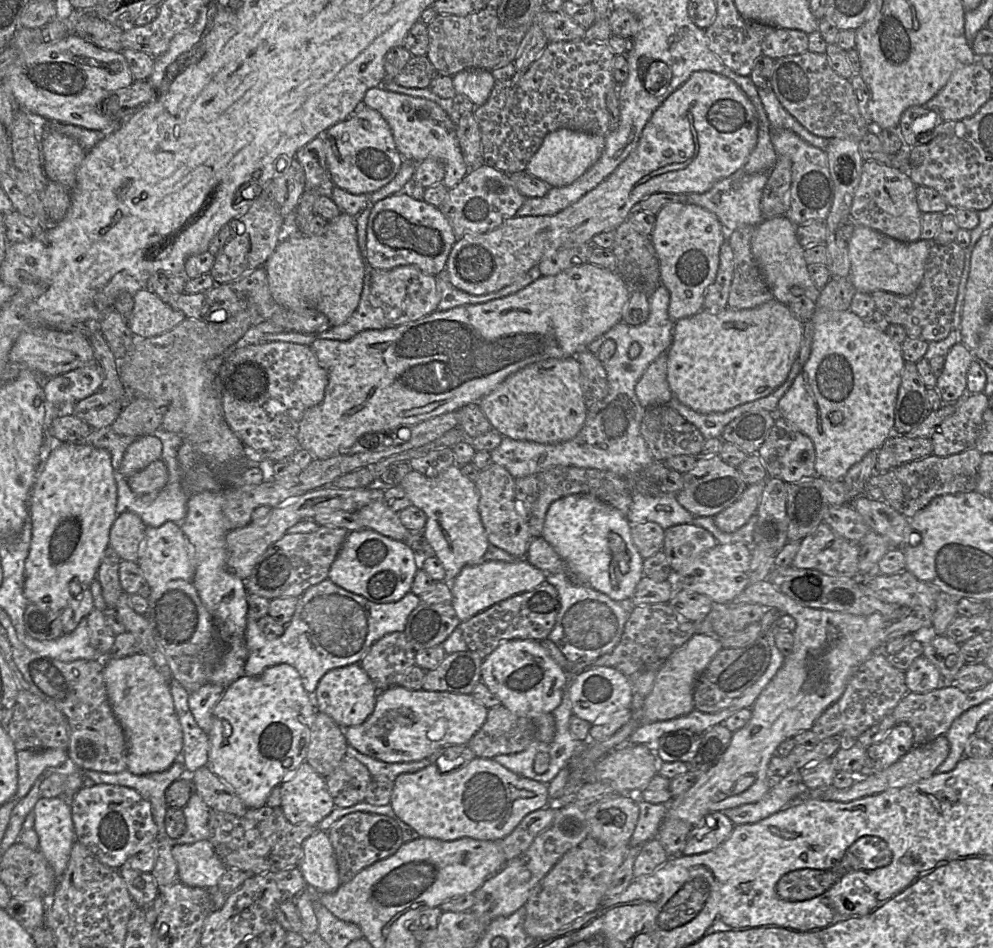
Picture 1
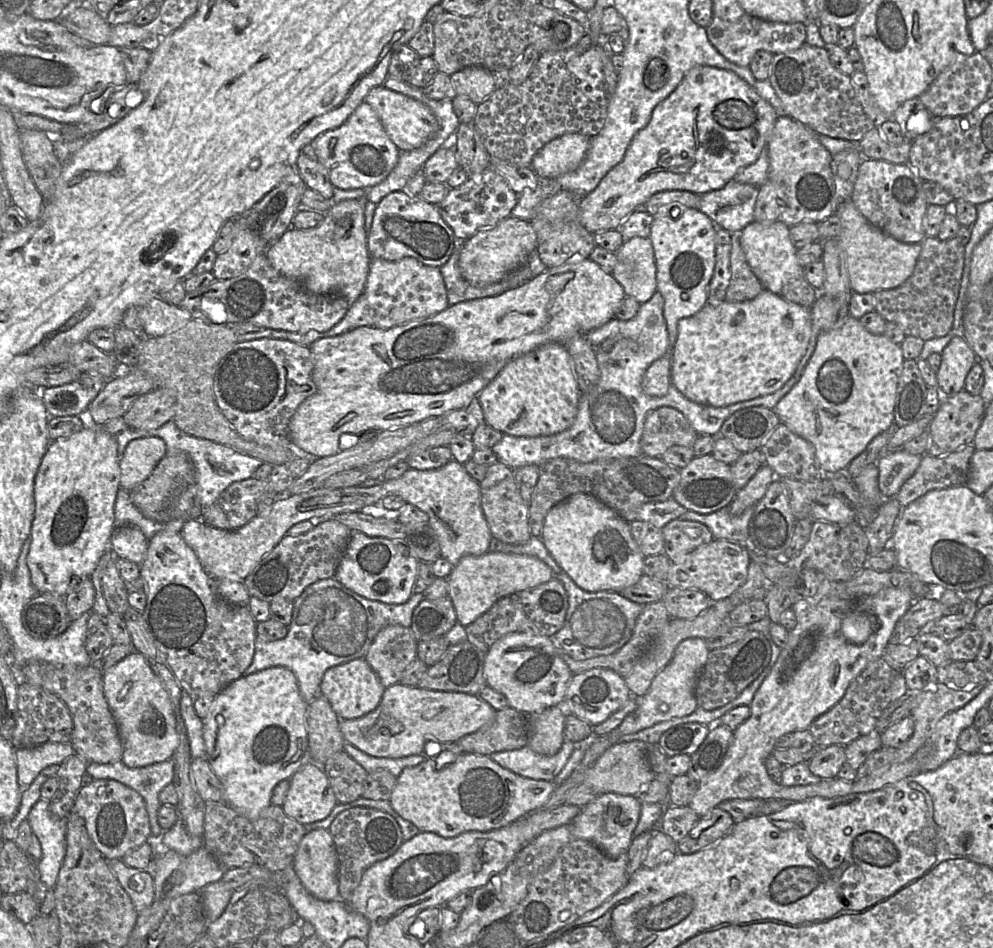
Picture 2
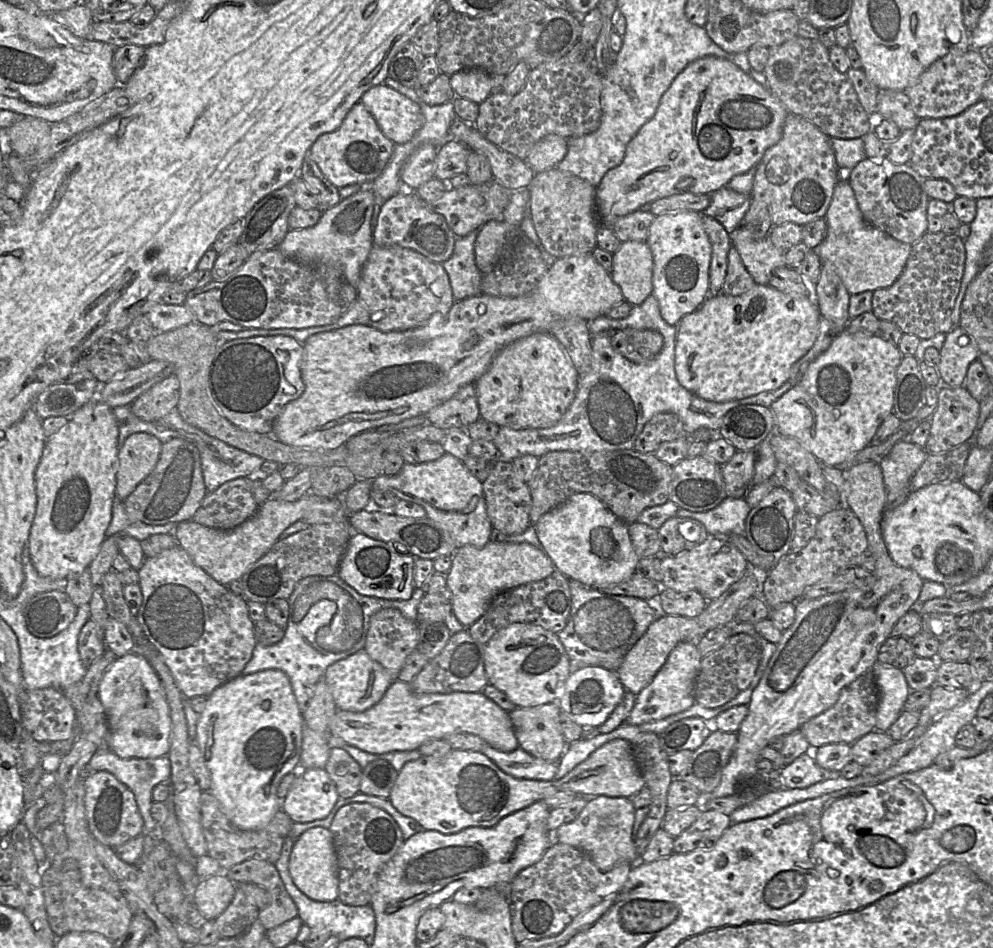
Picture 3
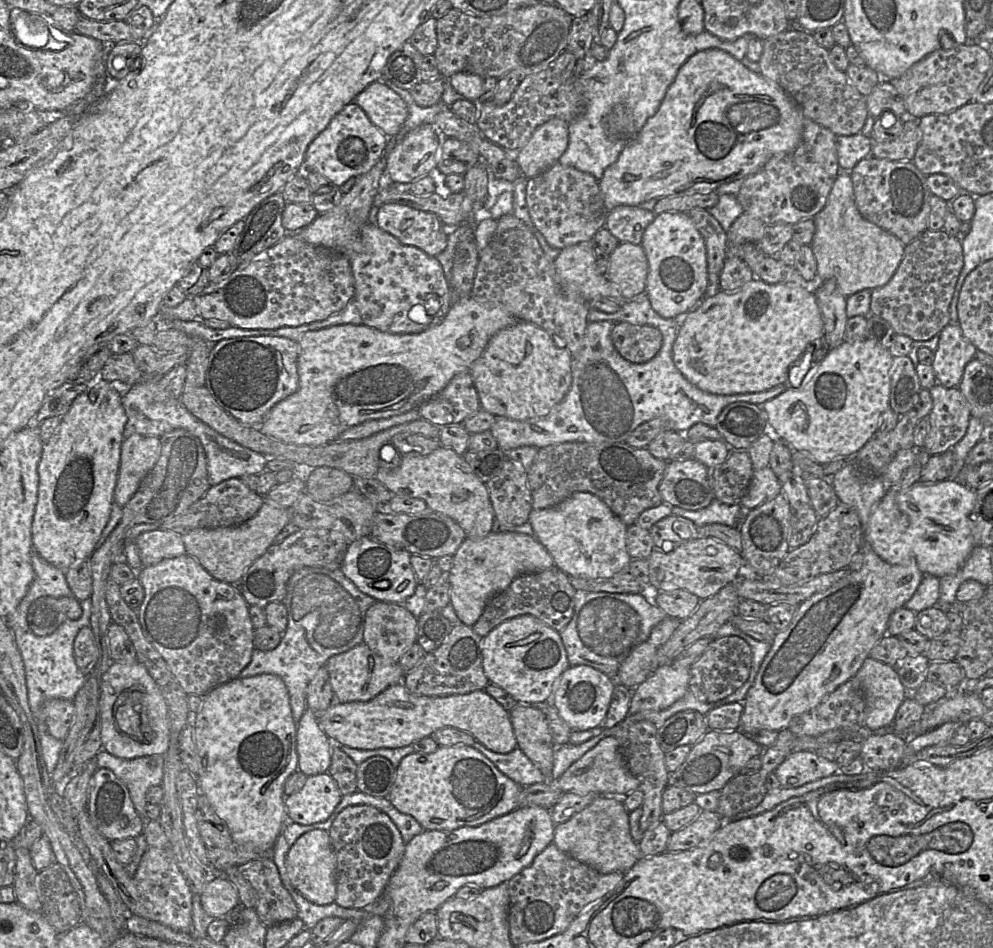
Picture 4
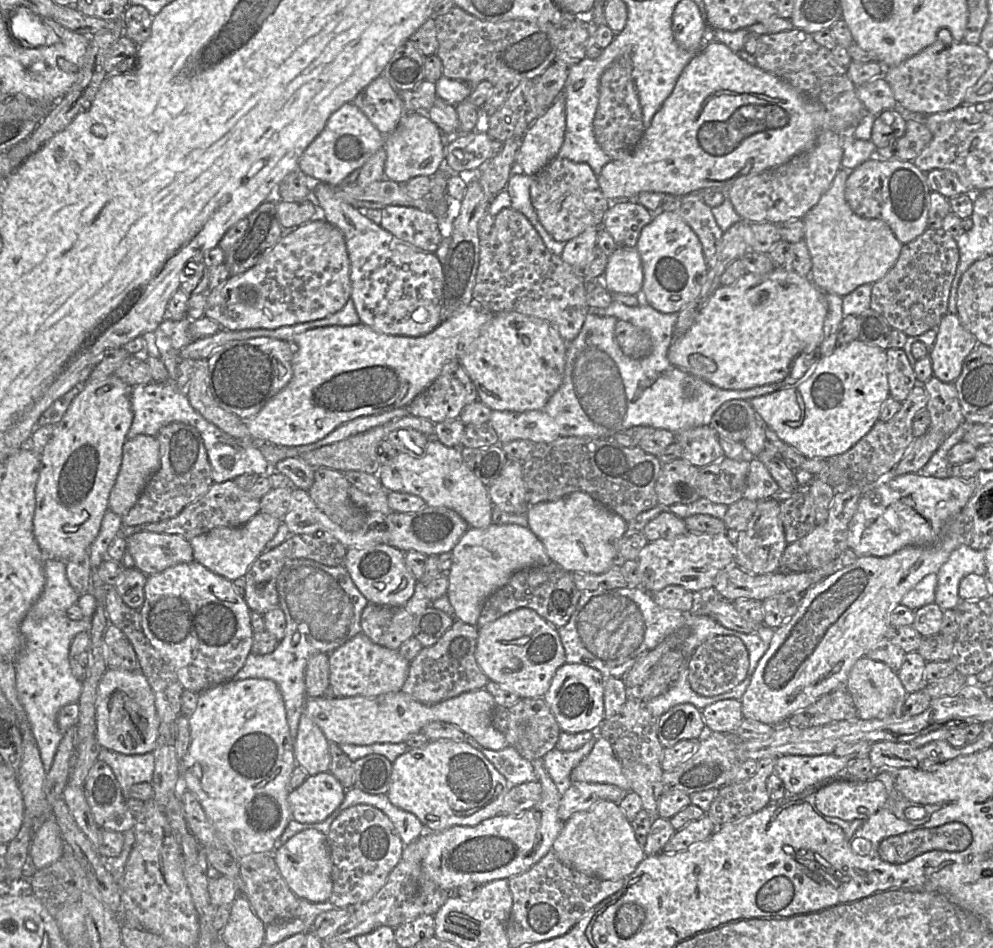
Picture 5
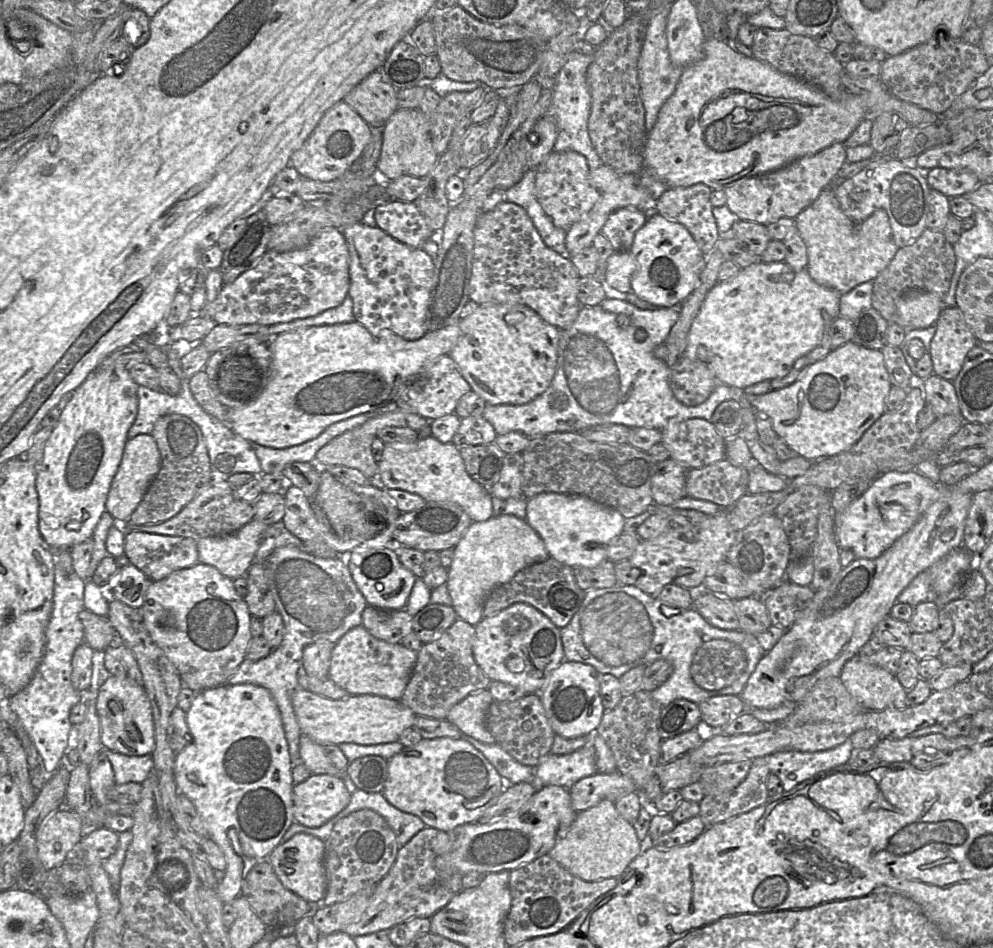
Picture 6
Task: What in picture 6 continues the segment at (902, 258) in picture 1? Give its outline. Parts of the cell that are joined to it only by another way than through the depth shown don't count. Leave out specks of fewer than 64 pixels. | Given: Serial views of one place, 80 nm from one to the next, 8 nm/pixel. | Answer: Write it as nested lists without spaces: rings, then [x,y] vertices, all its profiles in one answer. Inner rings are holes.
[[[832,183],[823,189],[818,198],[794,220],[806,244],[810,277],[819,285],[845,294],[859,284],[874,281],[892,261],[899,247],[893,240],[886,211],[877,209],[864,221],[855,222],[840,208],[835,187]]]

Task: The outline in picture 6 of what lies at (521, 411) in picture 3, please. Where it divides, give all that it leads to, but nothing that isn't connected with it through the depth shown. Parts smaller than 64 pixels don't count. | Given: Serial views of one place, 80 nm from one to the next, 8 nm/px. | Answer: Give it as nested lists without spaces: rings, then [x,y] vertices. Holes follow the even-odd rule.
[[[524,304],[471,306],[459,320],[461,334],[449,356],[472,391],[491,405],[523,405],[541,395],[557,368],[559,329]]]

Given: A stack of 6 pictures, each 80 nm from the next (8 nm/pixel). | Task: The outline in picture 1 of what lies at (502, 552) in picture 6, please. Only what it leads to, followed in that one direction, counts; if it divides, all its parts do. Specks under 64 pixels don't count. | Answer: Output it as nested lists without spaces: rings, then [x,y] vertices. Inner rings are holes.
[[[526,559],[510,563],[486,561],[465,566],[450,583],[451,604],[459,620],[463,622],[500,601],[533,590],[545,582],[546,574],[549,573],[532,566]]]

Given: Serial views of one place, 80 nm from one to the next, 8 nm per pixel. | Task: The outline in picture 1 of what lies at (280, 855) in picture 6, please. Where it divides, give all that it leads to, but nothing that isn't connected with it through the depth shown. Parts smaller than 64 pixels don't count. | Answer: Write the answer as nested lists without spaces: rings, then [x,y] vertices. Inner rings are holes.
[[[318,830],[303,842],[303,856],[298,864],[308,888],[333,892],[341,884],[333,846],[327,831]]]

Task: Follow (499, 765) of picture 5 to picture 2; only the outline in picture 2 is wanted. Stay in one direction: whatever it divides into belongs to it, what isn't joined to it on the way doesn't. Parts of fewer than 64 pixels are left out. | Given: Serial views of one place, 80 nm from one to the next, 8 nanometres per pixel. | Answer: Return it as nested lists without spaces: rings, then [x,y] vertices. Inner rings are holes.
[[[564,737],[561,749],[553,756],[538,754],[529,746],[524,746],[516,750],[495,752],[489,757],[520,776],[551,781],[561,772],[574,748],[575,743]]]

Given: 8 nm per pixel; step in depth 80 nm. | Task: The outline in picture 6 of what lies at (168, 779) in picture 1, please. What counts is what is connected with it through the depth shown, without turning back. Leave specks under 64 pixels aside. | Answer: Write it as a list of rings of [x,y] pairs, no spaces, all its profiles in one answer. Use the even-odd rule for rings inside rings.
[[[106,750],[106,754],[112,764],[116,784],[142,783],[154,771],[152,754],[128,756],[112,750]]]

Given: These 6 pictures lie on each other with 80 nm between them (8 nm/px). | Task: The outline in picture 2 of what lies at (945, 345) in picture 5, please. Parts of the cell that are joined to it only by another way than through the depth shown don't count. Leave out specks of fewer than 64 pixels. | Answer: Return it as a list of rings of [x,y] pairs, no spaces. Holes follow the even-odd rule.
[[[956,334],[941,353],[937,388],[942,397],[952,396],[965,387],[967,374],[977,356],[962,334]]]

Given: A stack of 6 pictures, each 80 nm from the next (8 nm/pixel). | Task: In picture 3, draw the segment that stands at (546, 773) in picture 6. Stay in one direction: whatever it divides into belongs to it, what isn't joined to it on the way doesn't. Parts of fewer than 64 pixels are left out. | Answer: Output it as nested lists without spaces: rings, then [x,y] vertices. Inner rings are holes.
[[[614,730],[607,734],[599,734],[589,739],[579,739],[568,744],[559,760],[559,768],[554,779],[560,779],[603,744],[614,740]]]

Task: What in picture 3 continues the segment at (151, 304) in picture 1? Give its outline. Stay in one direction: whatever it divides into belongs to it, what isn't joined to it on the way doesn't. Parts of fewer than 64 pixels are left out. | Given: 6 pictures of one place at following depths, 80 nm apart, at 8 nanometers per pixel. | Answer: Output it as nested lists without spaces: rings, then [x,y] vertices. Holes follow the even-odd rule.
[[[157,302],[149,309],[146,317],[156,332],[174,330],[195,321],[192,311],[184,303],[171,305]]]

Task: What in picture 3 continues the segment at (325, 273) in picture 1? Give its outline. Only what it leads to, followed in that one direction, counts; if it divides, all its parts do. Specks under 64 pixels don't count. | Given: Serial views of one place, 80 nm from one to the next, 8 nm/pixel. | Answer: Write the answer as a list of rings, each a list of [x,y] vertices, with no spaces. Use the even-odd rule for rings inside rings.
[[[372,190],[360,191],[342,199],[322,212],[320,220],[314,226],[289,229],[278,249],[287,258],[299,263],[337,267],[346,282],[357,289],[362,268],[373,245],[370,221],[374,204],[375,196]]]

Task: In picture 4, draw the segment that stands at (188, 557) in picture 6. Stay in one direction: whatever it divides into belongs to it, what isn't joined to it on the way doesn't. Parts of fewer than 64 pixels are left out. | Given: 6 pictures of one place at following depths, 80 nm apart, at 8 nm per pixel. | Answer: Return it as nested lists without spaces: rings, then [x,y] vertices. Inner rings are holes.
[[[168,530],[141,533],[134,541],[143,566],[152,566],[164,559],[186,554],[182,536]]]

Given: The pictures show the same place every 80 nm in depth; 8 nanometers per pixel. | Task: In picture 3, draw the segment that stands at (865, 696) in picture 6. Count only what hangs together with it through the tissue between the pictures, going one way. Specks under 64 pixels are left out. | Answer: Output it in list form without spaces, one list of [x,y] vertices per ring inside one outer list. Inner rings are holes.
[[[877,661],[871,672],[879,689],[876,730],[887,732],[903,711],[910,688],[903,672],[898,668]]]

